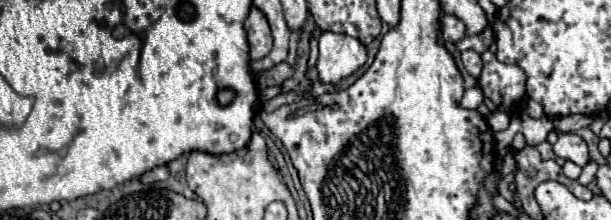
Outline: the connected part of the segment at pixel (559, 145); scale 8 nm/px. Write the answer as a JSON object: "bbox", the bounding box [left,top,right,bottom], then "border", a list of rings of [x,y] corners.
{"bbox":[553,133,589,167],"border":[[[559,133],[557,143],[553,145],[553,151],[557,157],[569,159],[573,163],[577,163],[579,167],[585,167],[589,163],[589,151],[585,141],[575,135],[575,133]]]}

